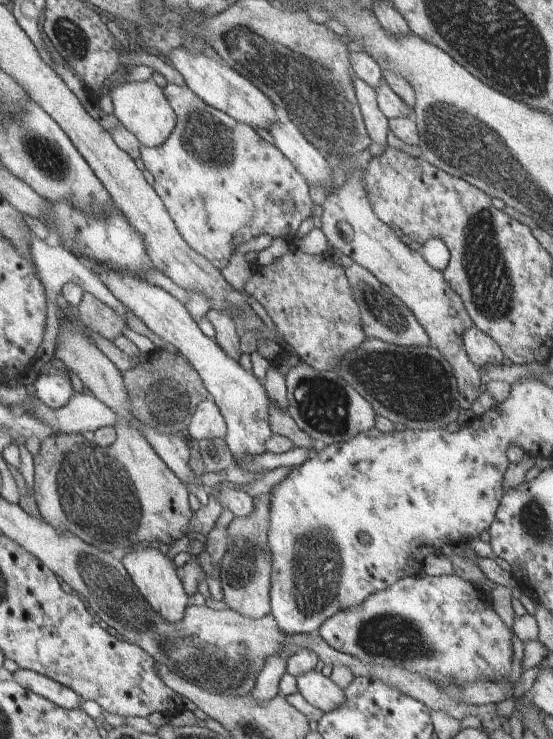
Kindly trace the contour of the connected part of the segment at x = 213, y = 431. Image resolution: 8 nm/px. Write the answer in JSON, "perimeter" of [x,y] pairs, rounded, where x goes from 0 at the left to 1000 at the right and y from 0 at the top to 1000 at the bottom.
{"perimeter":[[[382,539],[362,544],[354,549],[354,558],[340,574],[340,587],[347,597],[389,595],[409,593],[409,574],[396,551]]]}

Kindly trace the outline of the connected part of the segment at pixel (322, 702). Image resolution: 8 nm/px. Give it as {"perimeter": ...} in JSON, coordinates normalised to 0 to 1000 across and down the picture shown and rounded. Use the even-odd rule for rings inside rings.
{"perimeter":[[[559,908],[535,915],[539,938],[557,949],[559,953],[586,962],[586,965],[606,961],[624,950],[624,940],[599,917],[586,915],[582,909]]]}

